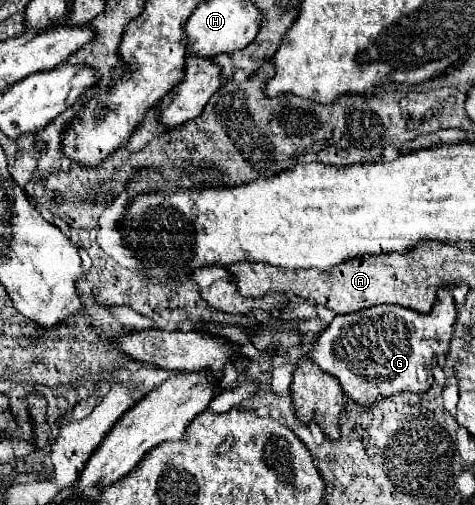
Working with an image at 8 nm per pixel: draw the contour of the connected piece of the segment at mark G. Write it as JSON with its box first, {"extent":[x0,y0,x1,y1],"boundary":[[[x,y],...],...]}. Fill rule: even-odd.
{"extent":[305,285,457,405],"boundary":[[[445,285],[437,289],[437,301],[431,313],[427,315],[401,305],[375,305],[363,311],[335,315],[333,323],[317,337],[313,351],[309,351],[305,357],[317,363],[323,371],[329,371],[331,375],[335,375],[345,395],[361,405],[371,405],[377,401],[377,397],[389,397],[391,393],[399,393],[399,391],[425,393],[433,383],[431,371],[437,365],[437,355],[449,351],[455,319],[457,319],[457,311],[455,311],[453,295],[451,295],[451,289]]]}

